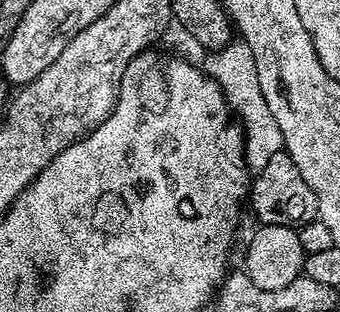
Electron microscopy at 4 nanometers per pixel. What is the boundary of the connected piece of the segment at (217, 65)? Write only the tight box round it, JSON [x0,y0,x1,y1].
[205,40,283,172]

